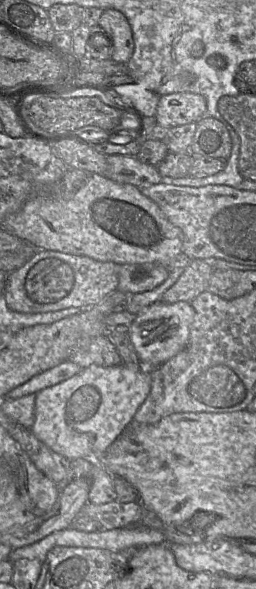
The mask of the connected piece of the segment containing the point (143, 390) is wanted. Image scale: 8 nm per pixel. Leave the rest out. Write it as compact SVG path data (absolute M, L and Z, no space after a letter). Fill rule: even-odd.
M91 365L73 377L36 393L34 436L68 460L99 459L125 431L151 390L148 369Z

